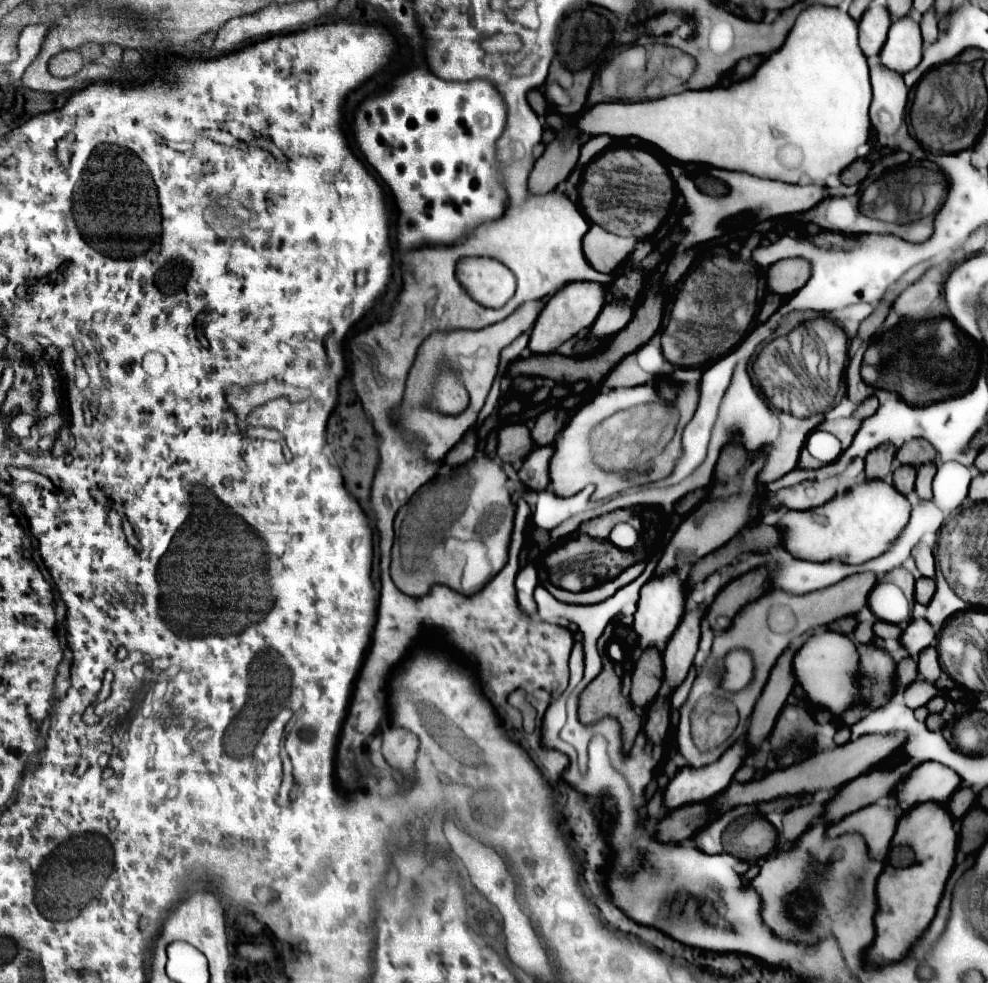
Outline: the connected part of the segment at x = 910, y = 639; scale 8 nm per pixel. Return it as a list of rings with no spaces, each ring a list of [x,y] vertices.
[[[915,618],[905,628],[905,632],[901,636],[901,644],[907,650],[907,654],[915,658],[923,648],[927,648],[935,642],[935,636],[937,634],[935,634],[933,626],[925,618]]]

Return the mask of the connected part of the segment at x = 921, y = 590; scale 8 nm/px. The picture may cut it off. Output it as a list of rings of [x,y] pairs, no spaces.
[[[921,576],[917,582],[915,582],[915,600],[919,604],[929,604],[931,598],[935,594],[935,582],[931,578],[925,578]]]

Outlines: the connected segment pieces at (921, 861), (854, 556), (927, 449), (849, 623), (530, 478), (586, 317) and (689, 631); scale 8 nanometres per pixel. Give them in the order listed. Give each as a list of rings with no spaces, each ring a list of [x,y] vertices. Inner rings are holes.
[[[925,802],[913,806],[907,814],[901,816],[895,832],[895,842],[909,844],[915,852],[917,864],[901,870],[883,870],[877,880],[877,900],[879,900],[879,910],[875,914],[877,936],[871,950],[867,952],[869,964],[887,964],[901,960],[907,954],[909,946],[929,926],[929,922],[935,916],[943,886],[955,862],[957,840],[959,836],[951,812],[937,802]]]
[[[865,478],[815,508],[815,514],[827,516],[827,524],[817,524],[809,514],[787,510],[775,526],[781,530],[781,546],[795,558],[813,562],[835,558],[847,564],[863,564],[889,548],[907,524],[909,512],[909,500],[893,484],[879,478]]]
[[[911,440],[905,442],[899,450],[897,450],[897,460],[899,464],[911,464],[911,466],[919,466],[925,462],[931,462],[937,458],[935,448],[925,442],[925,440]]]
[[[851,614],[851,616],[843,616],[843,618],[839,618],[839,620],[835,620],[835,622],[831,622],[829,626],[825,626],[827,630],[831,630],[831,632],[839,632],[839,634],[853,634],[855,632],[855,628],[857,628],[857,618]]]
[[[539,446],[537,450],[533,450],[533,454],[527,456],[523,468],[519,470],[519,476],[529,488],[543,490],[549,486],[549,462],[553,454],[553,446]]]
[[[571,282],[565,288],[561,288],[557,294],[553,294],[545,308],[541,310],[533,332],[531,332],[531,340],[529,340],[529,348],[535,354],[549,354],[551,350],[559,348],[563,342],[571,340],[575,334],[579,334],[581,330],[589,328],[595,318],[599,316],[601,308],[605,306],[605,286],[601,282]]]
[[[697,606],[689,612],[685,612],[681,624],[677,626],[677,630],[673,632],[669,644],[663,650],[663,666],[665,666],[665,682],[667,688],[673,690],[677,688],[683,678],[687,676],[687,670],[693,662],[693,656],[697,652],[697,644],[699,644],[699,626],[701,626],[701,618],[705,614],[703,606]]]

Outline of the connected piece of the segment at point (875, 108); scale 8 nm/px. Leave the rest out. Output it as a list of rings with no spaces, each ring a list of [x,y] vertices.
[[[871,60],[871,86],[873,86],[873,102],[871,102],[871,124],[879,136],[891,136],[901,120],[907,104],[907,86],[899,72],[881,66],[879,60]]]

